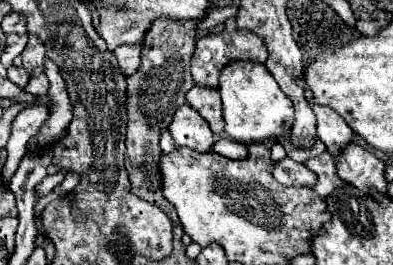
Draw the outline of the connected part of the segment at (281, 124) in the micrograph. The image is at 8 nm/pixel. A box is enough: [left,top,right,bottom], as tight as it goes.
[219,65,293,145]

